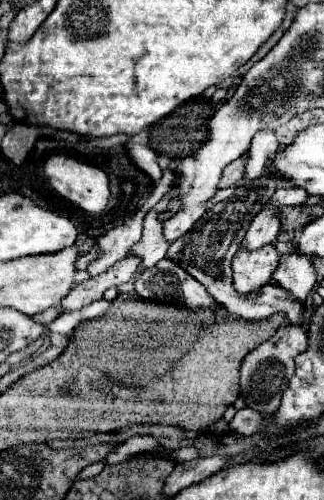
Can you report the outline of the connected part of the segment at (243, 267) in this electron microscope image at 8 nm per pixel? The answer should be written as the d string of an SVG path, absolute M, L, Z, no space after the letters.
M273 245L261 251L237 251L233 259L233 285L241 295L259 291L271 283L273 271L279 265L279 253Z

